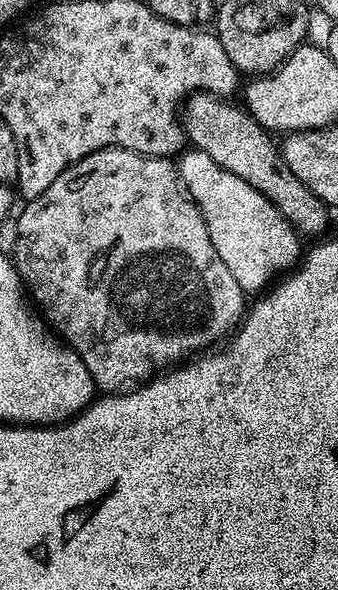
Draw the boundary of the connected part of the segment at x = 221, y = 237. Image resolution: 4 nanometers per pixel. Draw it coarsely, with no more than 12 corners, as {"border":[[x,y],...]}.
{"border":[[184,151],[179,179],[244,293],[298,265],[300,233],[249,182]]}

